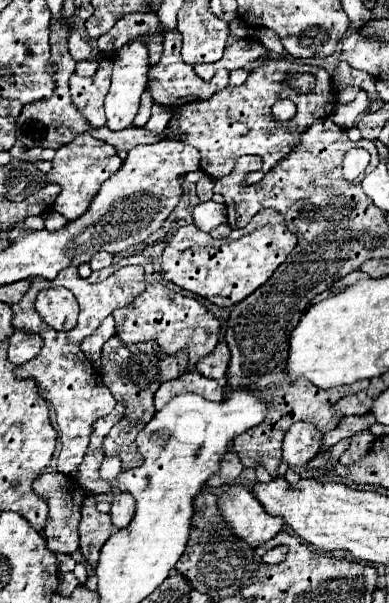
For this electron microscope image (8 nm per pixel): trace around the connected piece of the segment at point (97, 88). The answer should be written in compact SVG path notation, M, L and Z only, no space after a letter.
M104 58L100 70L90 78L80 78L72 74L70 94L78 112L90 122L90 126L106 126L104 116L104 96L108 94L112 82L112 60Z

